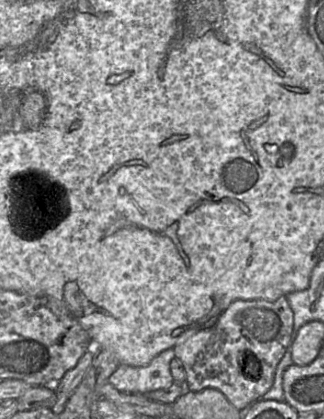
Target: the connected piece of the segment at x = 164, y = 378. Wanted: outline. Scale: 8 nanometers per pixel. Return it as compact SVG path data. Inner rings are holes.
M170 348L143 367L120 364L108 381L119 392L128 394L147 395L155 390L169 388L174 382L170 370L174 358L174 349Z

